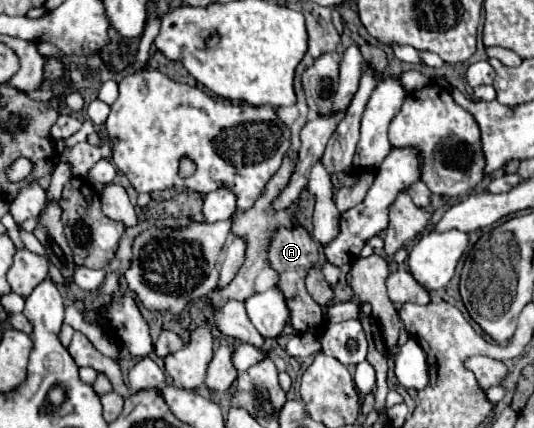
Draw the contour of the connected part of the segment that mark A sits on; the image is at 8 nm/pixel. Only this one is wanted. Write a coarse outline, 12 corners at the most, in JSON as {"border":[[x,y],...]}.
{"border":[[303,227],[279,229],[269,261],[301,333],[323,329],[323,309],[305,289],[319,247]]}

